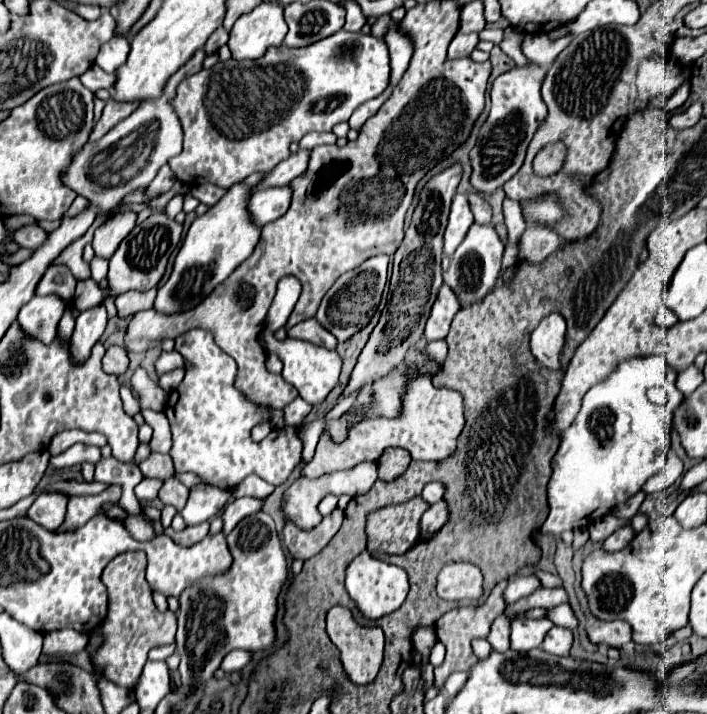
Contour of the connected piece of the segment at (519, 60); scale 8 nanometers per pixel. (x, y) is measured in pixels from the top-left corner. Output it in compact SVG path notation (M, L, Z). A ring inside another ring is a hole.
M506 27L504 29L504 39L498 45L508 57L512 57L516 61L516 65L526 65L528 63L528 59L524 57L524 53L522 53L520 48L523 40L520 37L524 36L524 29L520 29L520 27Z

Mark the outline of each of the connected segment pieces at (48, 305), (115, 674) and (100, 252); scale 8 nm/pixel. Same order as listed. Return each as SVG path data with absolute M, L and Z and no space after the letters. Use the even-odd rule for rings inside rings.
M58 295L34 297L18 311L18 325L24 335L30 339L38 339L40 343L50 345L56 337L56 327L64 311L64 301Z
M142 551L122 553L106 565L106 569L102 573L102 583L108 589L108 615L106 615L106 623L102 623L102 627L98 627L98 631L92 631L92 635L100 633L104 637L102 645L90 655L92 665L100 667L106 678L126 688L133 688L136 685L147 661L150 647L170 645L174 641L174 635L176 635L176 613L170 609L164 613L156 609L156 605L152 601L152 589L144 579L144 569L146 569L146 555Z
M122 211L114 215L112 219L108 219L102 227L98 227L92 239L92 247L96 255L110 259L110 255L114 255L114 251L118 249L120 241L134 229L136 217L138 215L134 211Z

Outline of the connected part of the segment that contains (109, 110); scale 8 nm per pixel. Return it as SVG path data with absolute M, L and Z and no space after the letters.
M112 99L106 101L106 107L102 111L102 117L100 121L96 123L96 127L92 129L90 133L90 141L96 141L100 139L104 133L108 133L118 121L126 119L134 109L138 107L138 103L114 103Z

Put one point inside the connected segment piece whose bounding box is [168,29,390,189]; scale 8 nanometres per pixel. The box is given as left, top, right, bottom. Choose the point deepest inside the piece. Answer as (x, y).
(239, 117)

